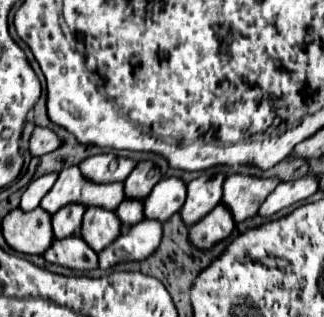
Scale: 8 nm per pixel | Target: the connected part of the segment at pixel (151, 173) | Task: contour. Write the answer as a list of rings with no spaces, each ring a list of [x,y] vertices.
[[[143,160],[125,180],[125,194],[131,198],[145,198],[159,180],[161,180],[161,170],[151,160]]]

